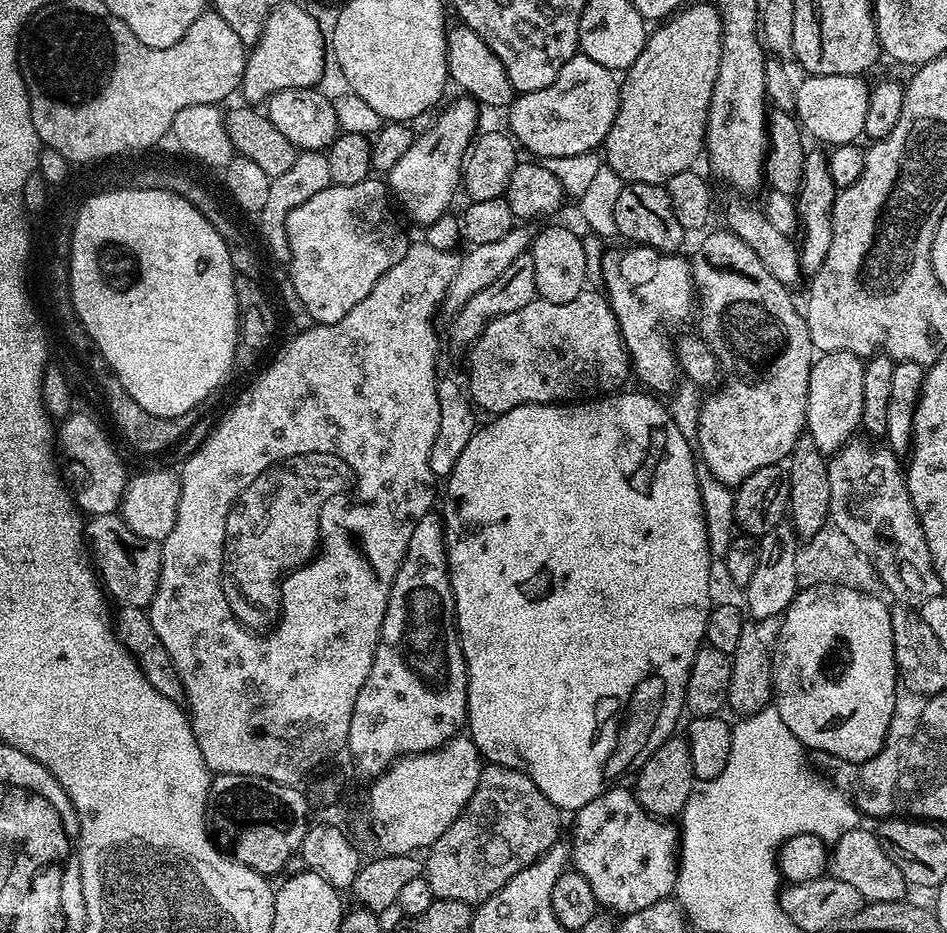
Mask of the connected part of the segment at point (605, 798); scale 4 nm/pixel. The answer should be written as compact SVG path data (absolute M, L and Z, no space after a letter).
M620 786L609 787L608 791L602 793L598 798L586 802L586 806L579 808L571 817L572 832L576 835L576 845L573 843L570 848L570 864L575 871L582 874L582 878L586 878L586 882L590 882L590 890L594 890L594 898L601 909L611 910L613 913L627 914L629 912L637 912L638 910L646 910L650 906L654 906L654 902L662 902L675 893L676 869L680 866L680 834L675 823L661 822L659 819L649 816L637 802L635 791L628 789L627 792L624 788L616 787Z

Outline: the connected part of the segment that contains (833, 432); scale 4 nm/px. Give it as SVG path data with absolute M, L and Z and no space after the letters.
M825 352L817 355L812 361L810 370L810 386L806 402L806 434L825 454L835 454L857 435L862 424L862 370L864 360L849 352Z

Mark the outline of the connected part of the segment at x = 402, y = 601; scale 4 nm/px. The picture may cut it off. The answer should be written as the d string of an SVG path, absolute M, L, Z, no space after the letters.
M433 510L424 515L422 522L418 522L418 526L414 526L414 534L410 534L410 546L406 546L406 554L402 558L400 569L392 583L390 598L386 602L386 614L382 618L382 630L378 638L372 669L368 675L368 681L362 686L362 690L354 702L354 718L350 718L350 734L348 735L346 752L347 755L352 755L352 760L362 775L368 776L367 778L375 778L382 775L401 756L413 756L419 752L429 752L442 747L452 737L461 735L467 719L468 671L462 654L460 637L456 635L456 611L452 597L452 580L448 577L448 548L444 545L444 522L441 513Z

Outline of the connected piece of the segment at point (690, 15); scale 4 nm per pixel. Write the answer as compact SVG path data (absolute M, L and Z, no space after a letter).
M689 3L682 11L667 19L659 25L657 32L653 31L649 35L648 41L644 43L642 54L638 54L638 58L634 58L632 65L626 69L626 75L623 77L620 86L620 109L614 118L614 126L610 126L610 134L604 139L602 145L602 153L606 159L607 167L620 176L621 181L629 184L662 184L667 185L670 178L674 178L674 174L682 174L689 171L693 167L692 164L705 151L704 131L708 125L708 111L710 110L710 98L714 90L714 84L718 82L718 68L722 62L722 42L724 41L724 31L722 30L722 22L720 21L720 11L716 8L715 3L708 4L692 4Z

